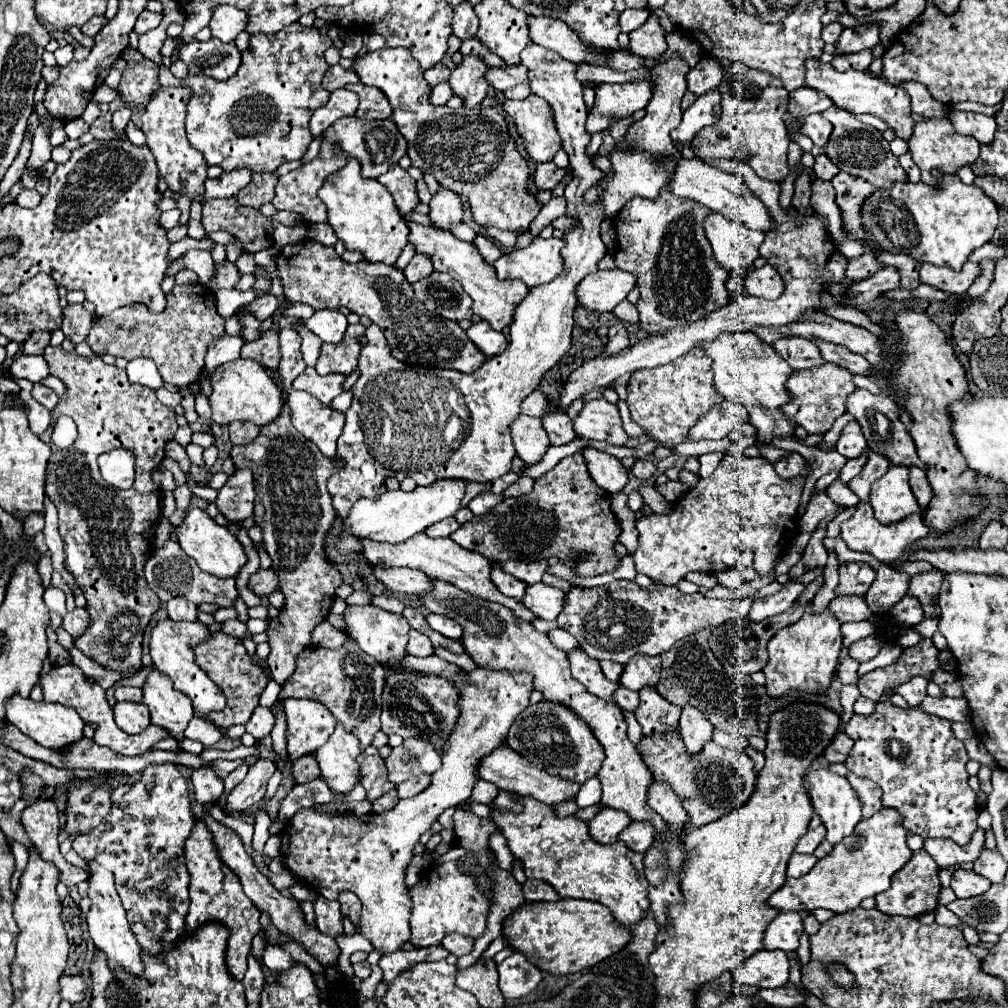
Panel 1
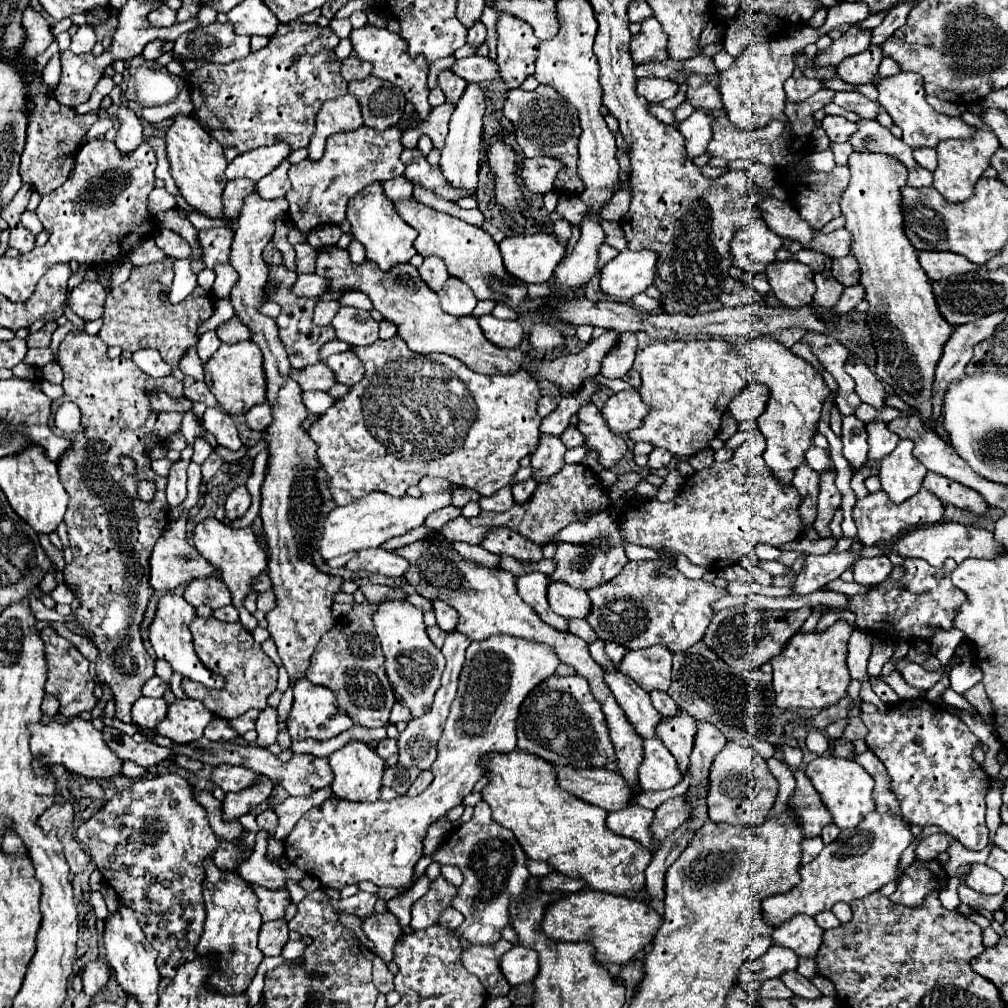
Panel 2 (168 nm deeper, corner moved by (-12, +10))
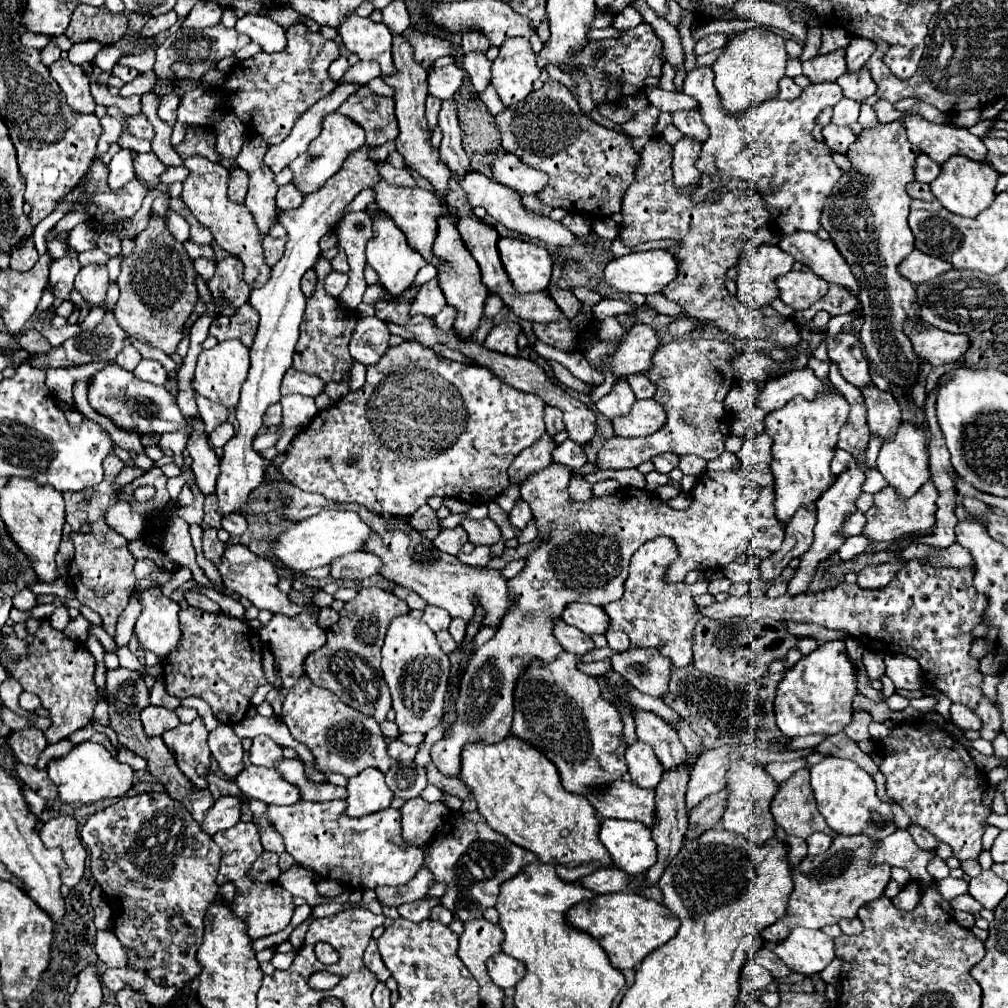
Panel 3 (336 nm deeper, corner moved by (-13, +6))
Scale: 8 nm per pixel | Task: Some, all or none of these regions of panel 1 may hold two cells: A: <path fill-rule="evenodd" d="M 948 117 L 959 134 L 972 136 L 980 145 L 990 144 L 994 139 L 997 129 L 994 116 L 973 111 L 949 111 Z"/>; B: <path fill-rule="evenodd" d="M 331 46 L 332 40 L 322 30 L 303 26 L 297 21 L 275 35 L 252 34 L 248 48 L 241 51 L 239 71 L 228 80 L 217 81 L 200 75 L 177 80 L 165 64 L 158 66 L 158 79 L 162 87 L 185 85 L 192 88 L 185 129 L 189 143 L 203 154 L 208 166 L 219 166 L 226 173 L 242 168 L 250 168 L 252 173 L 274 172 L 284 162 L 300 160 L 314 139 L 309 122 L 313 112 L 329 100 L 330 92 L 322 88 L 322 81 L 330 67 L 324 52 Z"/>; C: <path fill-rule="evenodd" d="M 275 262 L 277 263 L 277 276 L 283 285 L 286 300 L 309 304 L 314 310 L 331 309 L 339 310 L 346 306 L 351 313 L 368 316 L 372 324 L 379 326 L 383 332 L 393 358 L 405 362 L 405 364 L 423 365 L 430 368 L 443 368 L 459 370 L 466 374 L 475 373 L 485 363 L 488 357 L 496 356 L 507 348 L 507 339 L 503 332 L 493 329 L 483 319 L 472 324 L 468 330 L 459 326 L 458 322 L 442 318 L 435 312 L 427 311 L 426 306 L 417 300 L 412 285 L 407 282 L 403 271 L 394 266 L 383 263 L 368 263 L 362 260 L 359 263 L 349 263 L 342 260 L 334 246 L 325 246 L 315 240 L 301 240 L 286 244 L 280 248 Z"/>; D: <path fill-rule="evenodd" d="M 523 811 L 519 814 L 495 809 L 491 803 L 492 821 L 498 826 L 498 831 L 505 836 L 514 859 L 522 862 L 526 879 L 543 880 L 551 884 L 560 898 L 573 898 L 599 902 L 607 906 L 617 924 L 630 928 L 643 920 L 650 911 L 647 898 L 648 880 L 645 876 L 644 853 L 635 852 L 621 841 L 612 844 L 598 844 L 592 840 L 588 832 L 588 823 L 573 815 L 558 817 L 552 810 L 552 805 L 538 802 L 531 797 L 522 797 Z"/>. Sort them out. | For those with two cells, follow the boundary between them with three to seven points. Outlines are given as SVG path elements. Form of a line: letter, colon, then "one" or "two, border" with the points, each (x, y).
A: one
B: one
C: two, border (466, 330), (466, 335), (487, 357)
D: one

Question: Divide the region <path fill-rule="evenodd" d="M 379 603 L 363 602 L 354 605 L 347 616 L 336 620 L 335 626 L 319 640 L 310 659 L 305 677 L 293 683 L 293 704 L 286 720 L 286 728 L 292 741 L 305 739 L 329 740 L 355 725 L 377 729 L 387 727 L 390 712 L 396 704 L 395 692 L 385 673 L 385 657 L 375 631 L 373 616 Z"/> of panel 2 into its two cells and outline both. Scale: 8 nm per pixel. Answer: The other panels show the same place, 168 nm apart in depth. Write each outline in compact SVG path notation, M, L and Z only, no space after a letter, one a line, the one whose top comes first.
M379 603L354 605L347 616L336 620L335 626L319 640L310 659L305 677L335 694L337 705L345 710L356 725L377 729L387 727L390 712L396 704L395 692L385 673L385 657L375 631L373 616Z
M307 677L299 678L293 683L293 704L286 720L286 728L292 741L305 739L329 740L343 731L349 731L356 722L340 709L335 694L321 685L313 684Z

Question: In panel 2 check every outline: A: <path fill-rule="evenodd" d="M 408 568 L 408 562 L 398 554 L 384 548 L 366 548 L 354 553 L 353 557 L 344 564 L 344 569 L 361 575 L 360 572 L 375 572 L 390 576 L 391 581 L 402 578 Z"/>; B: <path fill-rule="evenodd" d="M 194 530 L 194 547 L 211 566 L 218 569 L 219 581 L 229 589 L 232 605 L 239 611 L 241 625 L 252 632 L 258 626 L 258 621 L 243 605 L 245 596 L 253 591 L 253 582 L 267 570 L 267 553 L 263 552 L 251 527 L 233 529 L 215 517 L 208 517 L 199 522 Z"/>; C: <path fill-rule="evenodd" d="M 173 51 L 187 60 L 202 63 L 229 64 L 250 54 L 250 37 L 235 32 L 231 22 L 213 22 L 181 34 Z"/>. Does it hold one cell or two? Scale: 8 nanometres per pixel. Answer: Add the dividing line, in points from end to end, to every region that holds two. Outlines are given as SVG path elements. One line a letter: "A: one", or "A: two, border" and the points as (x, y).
A: one
B: one
C: one

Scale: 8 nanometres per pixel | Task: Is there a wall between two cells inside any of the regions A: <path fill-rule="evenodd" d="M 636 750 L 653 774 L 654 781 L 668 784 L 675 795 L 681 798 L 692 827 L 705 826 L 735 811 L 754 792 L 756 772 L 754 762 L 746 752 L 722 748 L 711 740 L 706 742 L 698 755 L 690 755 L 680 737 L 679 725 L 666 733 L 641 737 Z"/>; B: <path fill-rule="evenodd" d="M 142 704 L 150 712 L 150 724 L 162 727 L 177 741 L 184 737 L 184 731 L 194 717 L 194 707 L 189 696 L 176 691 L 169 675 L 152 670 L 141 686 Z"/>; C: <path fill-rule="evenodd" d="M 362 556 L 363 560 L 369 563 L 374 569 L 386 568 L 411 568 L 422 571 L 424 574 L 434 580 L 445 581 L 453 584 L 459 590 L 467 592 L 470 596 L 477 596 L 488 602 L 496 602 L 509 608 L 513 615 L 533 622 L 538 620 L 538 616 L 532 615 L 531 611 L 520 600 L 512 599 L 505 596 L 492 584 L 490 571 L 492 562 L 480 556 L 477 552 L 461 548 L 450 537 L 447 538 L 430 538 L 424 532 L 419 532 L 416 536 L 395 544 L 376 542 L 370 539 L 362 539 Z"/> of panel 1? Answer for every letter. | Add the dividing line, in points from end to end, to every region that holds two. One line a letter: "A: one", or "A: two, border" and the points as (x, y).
A: one
B: one
C: one

